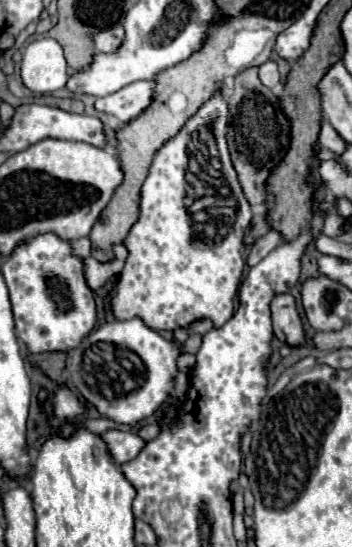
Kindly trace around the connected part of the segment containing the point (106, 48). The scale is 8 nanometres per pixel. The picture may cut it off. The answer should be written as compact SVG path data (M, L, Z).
M120 24L112 26L112 28L106 28L102 32L98 32L94 36L94 42L96 42L96 52L102 52L102 54L112 54L116 52L122 42L124 42L124 28Z

